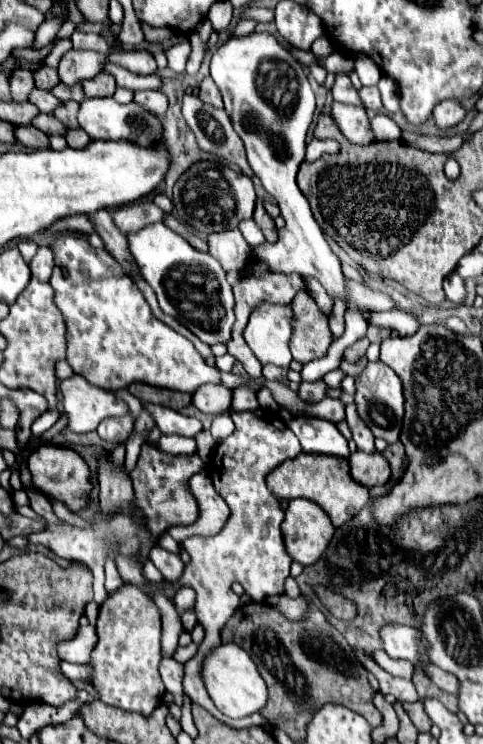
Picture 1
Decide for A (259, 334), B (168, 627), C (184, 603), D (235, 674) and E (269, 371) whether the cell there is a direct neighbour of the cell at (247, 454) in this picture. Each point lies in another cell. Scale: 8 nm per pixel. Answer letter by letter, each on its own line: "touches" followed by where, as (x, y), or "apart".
A: apart
B: touches (165, 594)
C: touches (190, 587)
D: touches (211, 697)
E: apart

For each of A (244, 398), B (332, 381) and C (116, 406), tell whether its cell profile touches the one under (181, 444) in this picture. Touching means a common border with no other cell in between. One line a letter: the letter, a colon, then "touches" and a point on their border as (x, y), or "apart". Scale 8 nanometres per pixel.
A: apart
B: apart
C: apart

